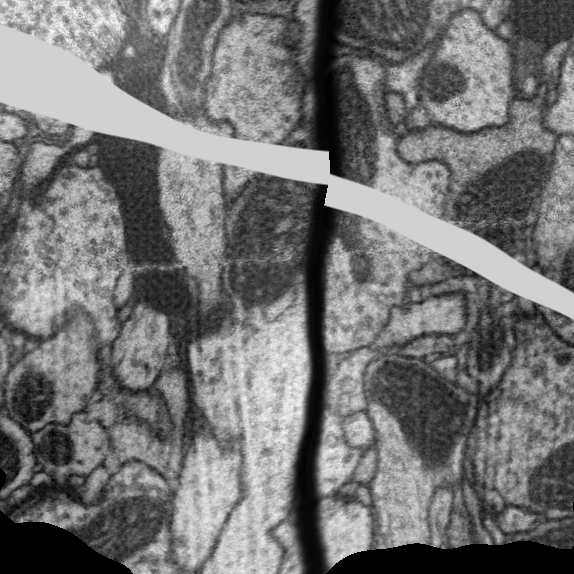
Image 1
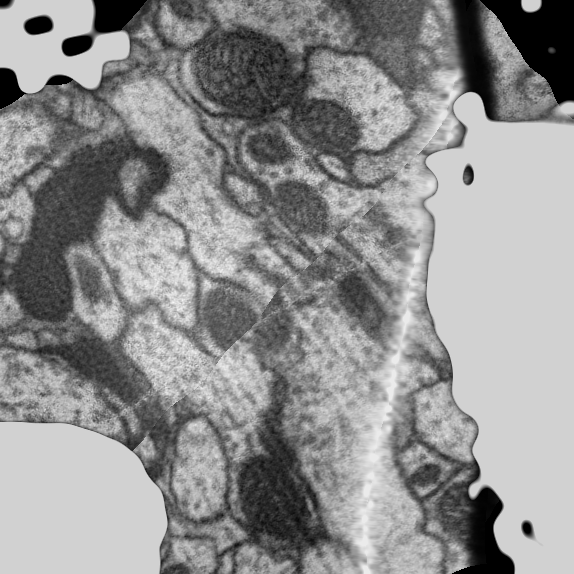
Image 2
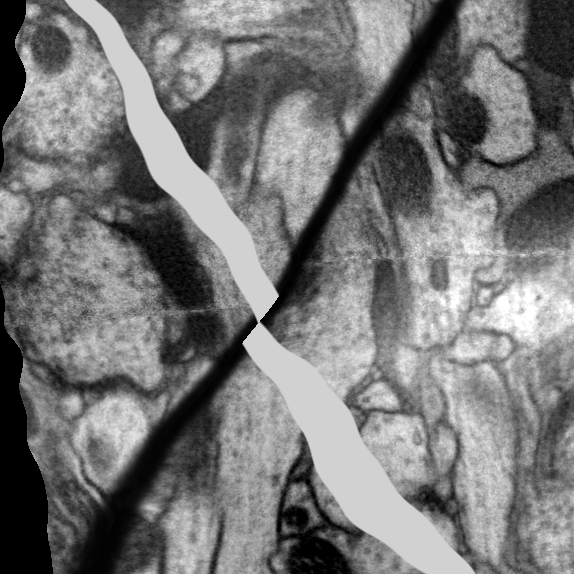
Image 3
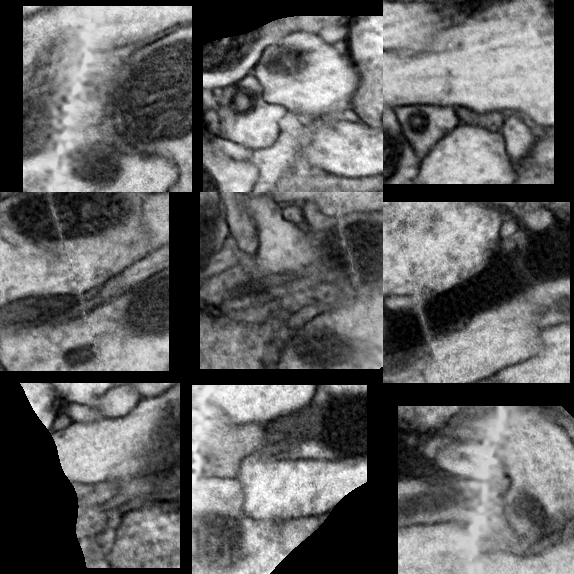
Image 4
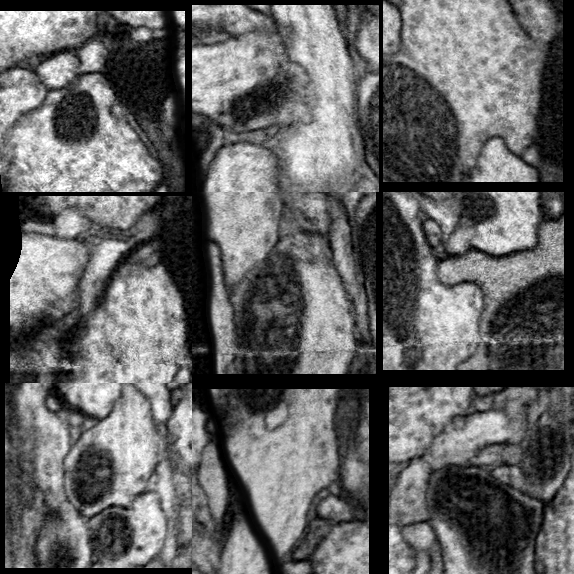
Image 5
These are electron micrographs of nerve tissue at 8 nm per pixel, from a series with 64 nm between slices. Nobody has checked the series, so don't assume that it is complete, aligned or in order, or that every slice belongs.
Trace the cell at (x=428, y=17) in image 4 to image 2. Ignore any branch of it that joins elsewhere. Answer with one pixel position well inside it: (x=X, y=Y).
(x=326, y=573)

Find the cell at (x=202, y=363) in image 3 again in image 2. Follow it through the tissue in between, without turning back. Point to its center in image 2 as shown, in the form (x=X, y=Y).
(x=199, y=482)

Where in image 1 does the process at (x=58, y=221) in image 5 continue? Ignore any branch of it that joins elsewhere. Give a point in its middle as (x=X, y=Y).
(x=10, y=128)

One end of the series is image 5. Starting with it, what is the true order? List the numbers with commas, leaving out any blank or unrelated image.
5, 1, 4, 3, 2

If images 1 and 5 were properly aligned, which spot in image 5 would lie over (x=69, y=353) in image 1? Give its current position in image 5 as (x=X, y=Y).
(x=126, y=432)

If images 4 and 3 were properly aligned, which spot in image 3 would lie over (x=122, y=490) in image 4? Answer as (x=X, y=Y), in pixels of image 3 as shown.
(x=529, y=468)

